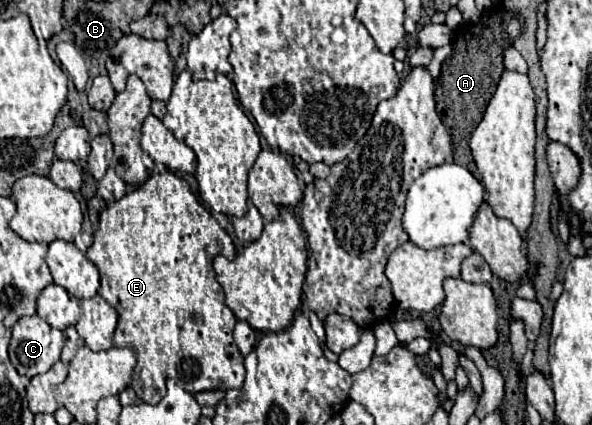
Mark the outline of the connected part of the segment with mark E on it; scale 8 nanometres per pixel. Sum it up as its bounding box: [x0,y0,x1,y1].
[86,172,244,404]

